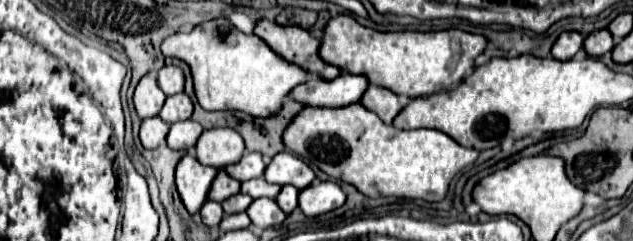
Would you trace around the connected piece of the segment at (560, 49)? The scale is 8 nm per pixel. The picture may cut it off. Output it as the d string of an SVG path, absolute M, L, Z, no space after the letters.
M563 32L557 38L557 42L553 44L553 50L551 50L553 58L557 58L557 60L573 58L583 48L583 40L585 38L579 32Z

